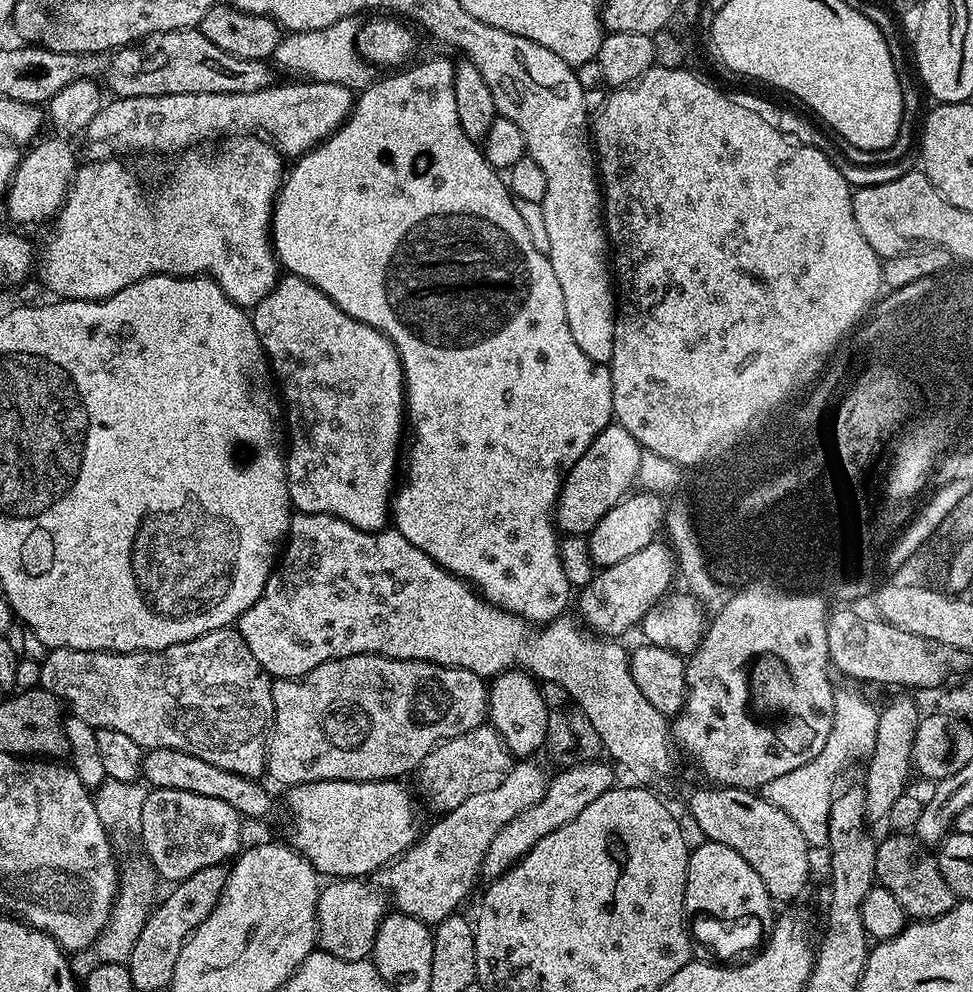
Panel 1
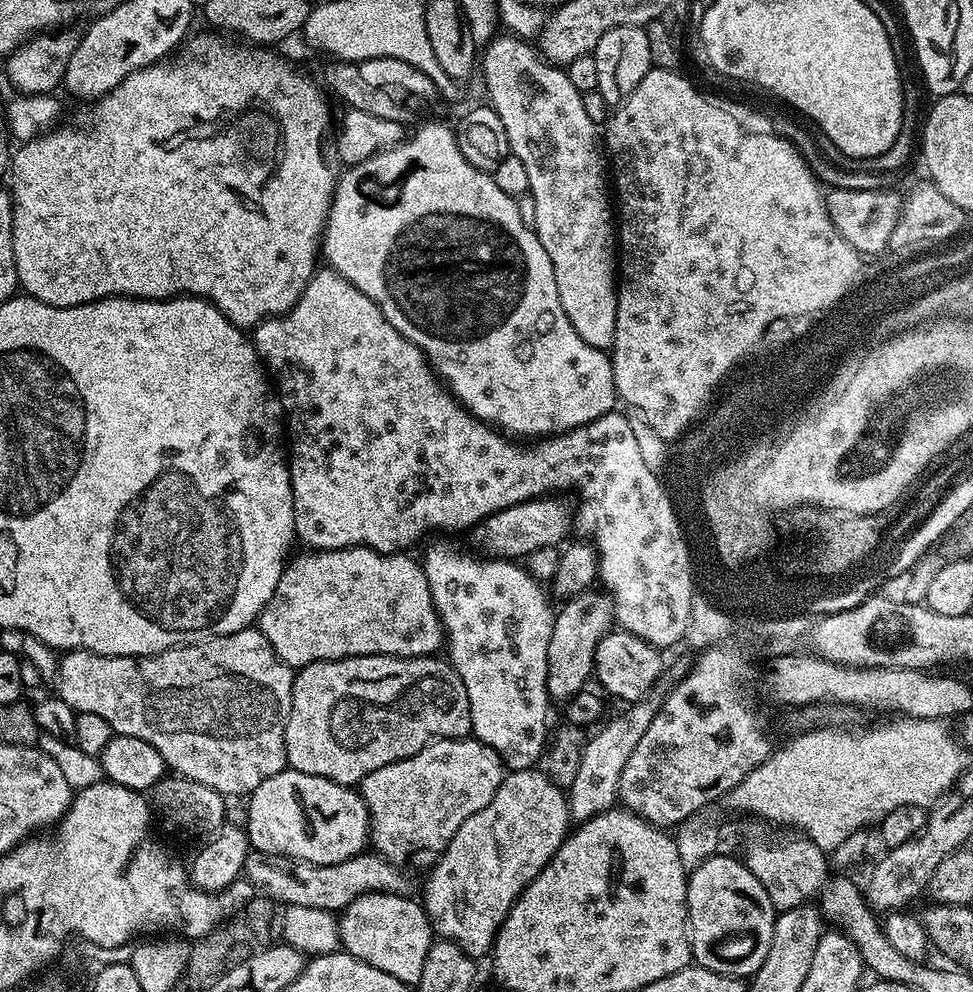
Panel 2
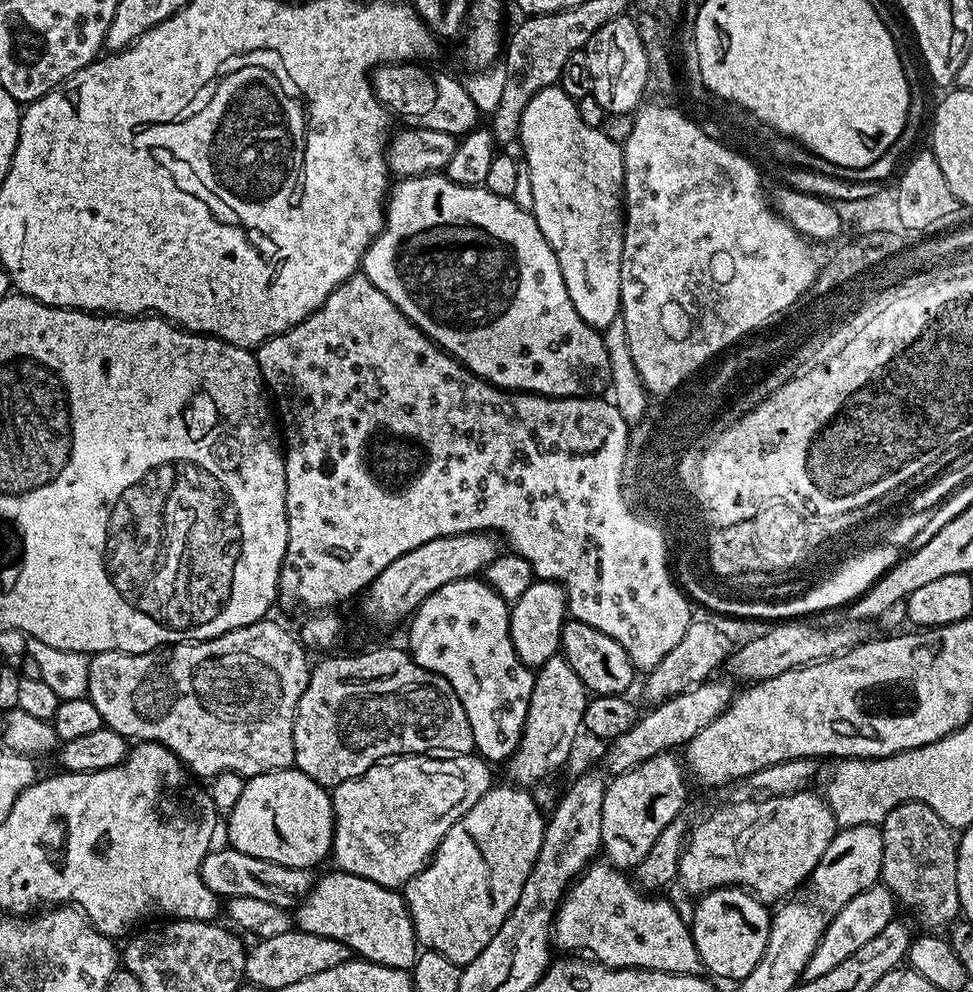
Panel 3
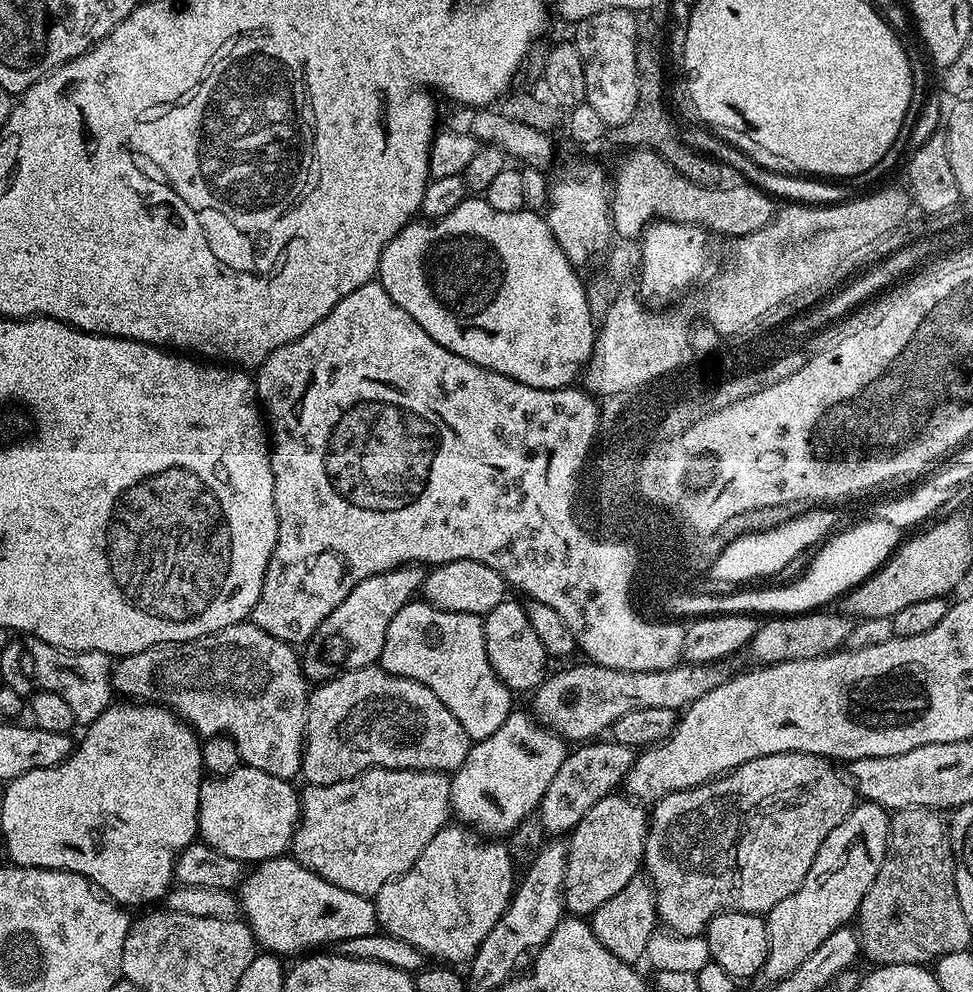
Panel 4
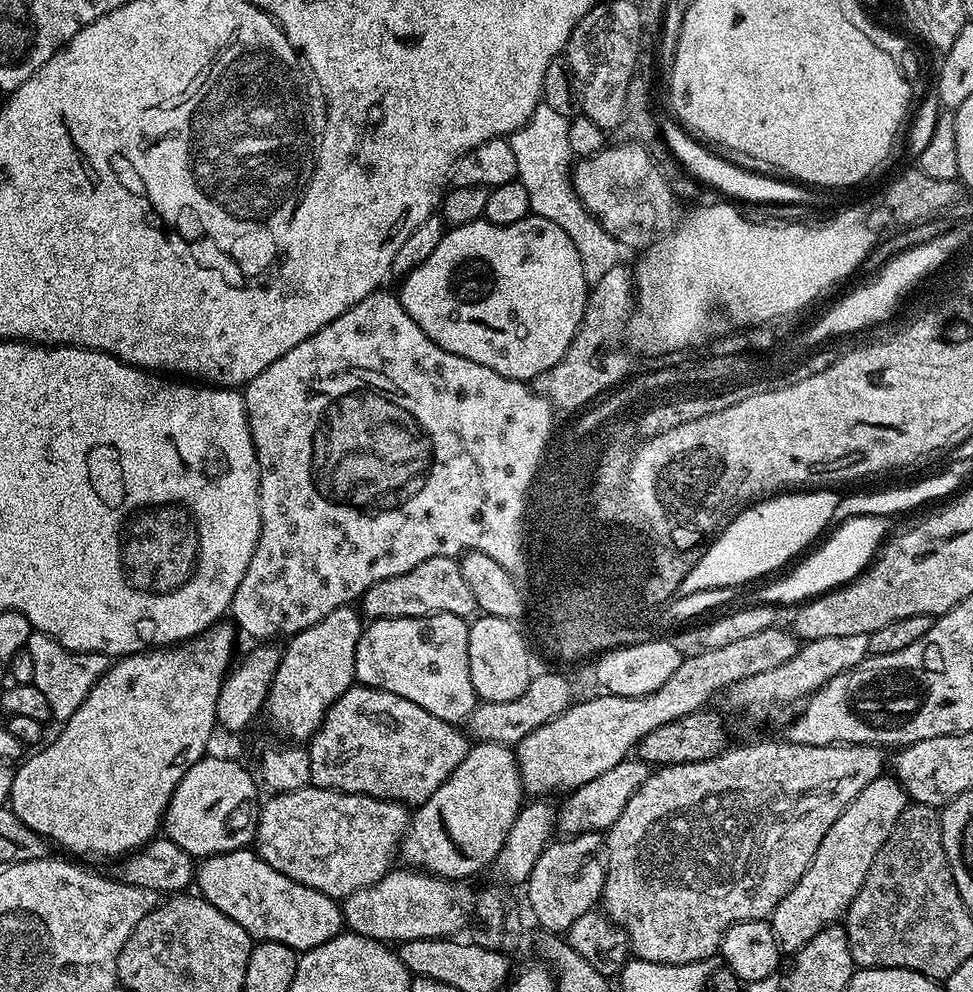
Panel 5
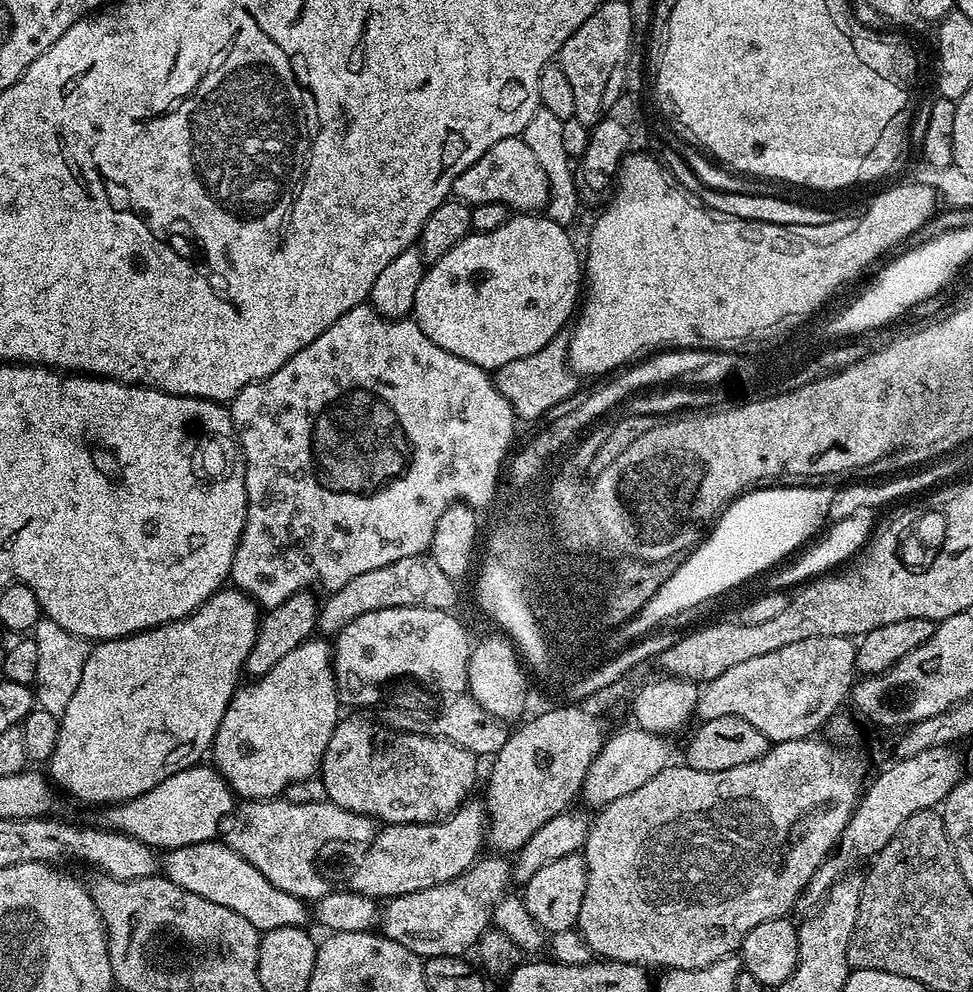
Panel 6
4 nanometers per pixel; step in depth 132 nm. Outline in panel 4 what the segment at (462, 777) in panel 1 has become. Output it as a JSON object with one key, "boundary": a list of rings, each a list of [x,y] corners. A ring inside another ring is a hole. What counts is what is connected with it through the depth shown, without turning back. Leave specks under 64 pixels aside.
{"boundary":[[[367,768],[362,774],[349,780],[305,787],[306,790],[303,789],[300,792],[300,823],[296,826],[296,833],[292,835],[291,855],[314,874],[326,878],[326,882],[330,882],[334,886],[342,886],[342,890],[350,890],[354,894],[362,894],[369,898],[375,897],[376,892],[382,890],[382,886],[386,886],[386,882],[396,880],[402,874],[406,874],[406,870],[410,870],[410,866],[414,866],[414,862],[418,862],[418,858],[422,854],[422,850],[426,850],[430,838],[434,838],[434,834],[438,834],[438,830],[449,823],[452,803],[451,785],[451,779],[443,772],[411,772],[405,768]]]}

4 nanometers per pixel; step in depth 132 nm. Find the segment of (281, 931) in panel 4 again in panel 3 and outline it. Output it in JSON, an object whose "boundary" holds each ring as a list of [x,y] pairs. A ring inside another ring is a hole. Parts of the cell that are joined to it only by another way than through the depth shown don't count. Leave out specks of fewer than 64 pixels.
{"boundary":[[[331,870],[313,885],[312,892],[294,909],[294,924],[299,931],[334,938],[359,959],[382,966],[411,970],[416,965],[416,931],[403,895],[397,889],[378,886],[370,878]]]}

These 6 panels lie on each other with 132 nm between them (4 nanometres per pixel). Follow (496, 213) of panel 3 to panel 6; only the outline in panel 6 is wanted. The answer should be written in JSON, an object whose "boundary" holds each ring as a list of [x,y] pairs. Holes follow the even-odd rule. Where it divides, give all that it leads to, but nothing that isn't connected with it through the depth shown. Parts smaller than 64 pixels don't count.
{"boundary":[[[516,214],[498,230],[465,236],[458,246],[435,260],[422,282],[418,282],[411,310],[416,325],[434,346],[442,346],[442,350],[485,370],[501,368],[506,362],[514,362],[514,358],[526,358],[526,354],[542,350],[550,338],[565,331],[582,296],[582,256],[576,253],[576,244],[568,237],[568,231],[547,214]]]}

